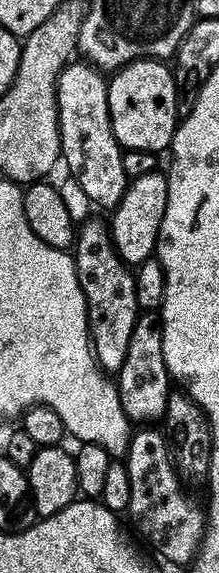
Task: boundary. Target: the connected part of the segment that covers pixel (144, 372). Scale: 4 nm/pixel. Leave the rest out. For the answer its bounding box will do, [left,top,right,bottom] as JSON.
[118,313,174,424]

